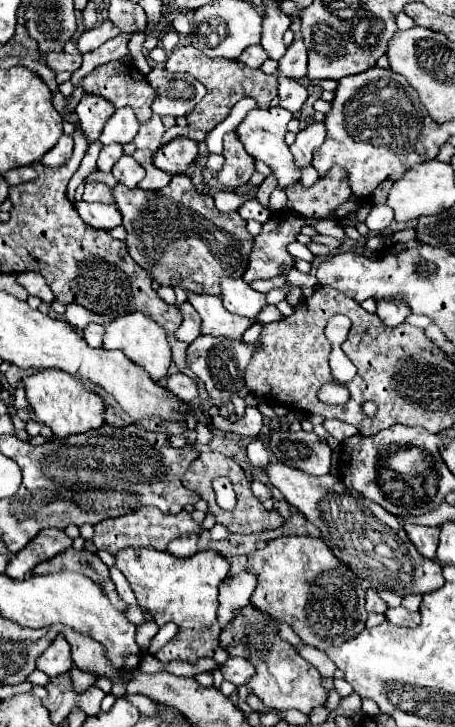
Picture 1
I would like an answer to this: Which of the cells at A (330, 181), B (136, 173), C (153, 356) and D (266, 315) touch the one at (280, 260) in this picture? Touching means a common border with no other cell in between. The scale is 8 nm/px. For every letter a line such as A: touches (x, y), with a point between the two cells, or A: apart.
A: touches (301, 214)
B: apart
C: apart
D: apart

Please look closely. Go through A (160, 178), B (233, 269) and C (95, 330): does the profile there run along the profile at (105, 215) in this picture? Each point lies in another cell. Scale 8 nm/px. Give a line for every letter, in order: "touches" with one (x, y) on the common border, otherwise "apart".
A: apart
B: touches (119, 212)
C: apart

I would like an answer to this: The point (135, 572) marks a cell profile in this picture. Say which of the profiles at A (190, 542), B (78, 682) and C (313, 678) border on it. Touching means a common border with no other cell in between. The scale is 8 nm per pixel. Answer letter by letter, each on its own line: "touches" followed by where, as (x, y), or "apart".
A: touches (181, 557)
B: apart
C: touches (218, 637)

